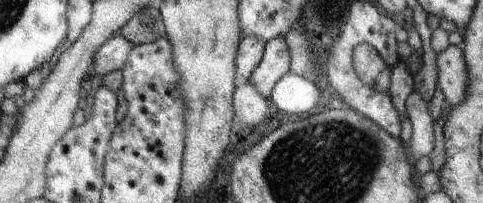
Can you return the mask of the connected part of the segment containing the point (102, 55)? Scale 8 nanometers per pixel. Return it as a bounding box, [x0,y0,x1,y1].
[94,34,133,77]

